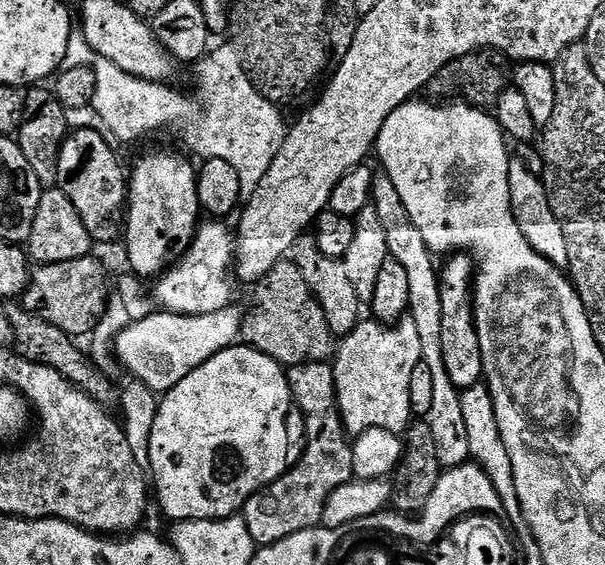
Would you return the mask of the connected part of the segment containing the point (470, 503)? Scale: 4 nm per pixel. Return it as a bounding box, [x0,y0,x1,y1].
[354,464,504,548]

